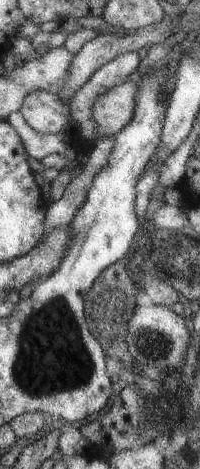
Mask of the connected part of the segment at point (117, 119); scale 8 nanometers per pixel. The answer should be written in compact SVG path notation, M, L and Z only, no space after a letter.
M127 81L105 94L101 94L93 104L93 120L97 124L97 138L115 136L125 128L135 114L135 98L139 83Z

